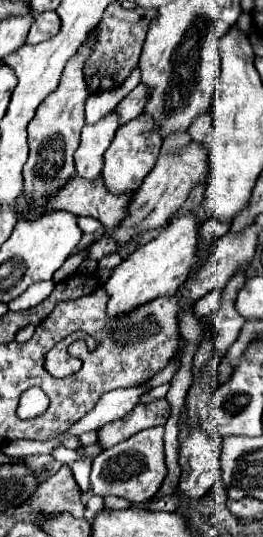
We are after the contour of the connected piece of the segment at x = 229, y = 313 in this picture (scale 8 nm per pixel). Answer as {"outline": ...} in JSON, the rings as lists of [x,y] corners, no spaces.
{"outline":[[[236,275],[234,279],[230,279],[226,289],[222,291],[220,309],[210,317],[216,355],[224,355],[226,353],[226,349],[236,341],[236,337],[238,337],[242,325],[244,325],[244,317],[240,317],[238,311],[234,309],[236,293],[244,287],[244,281],[246,281],[244,275]]]}

